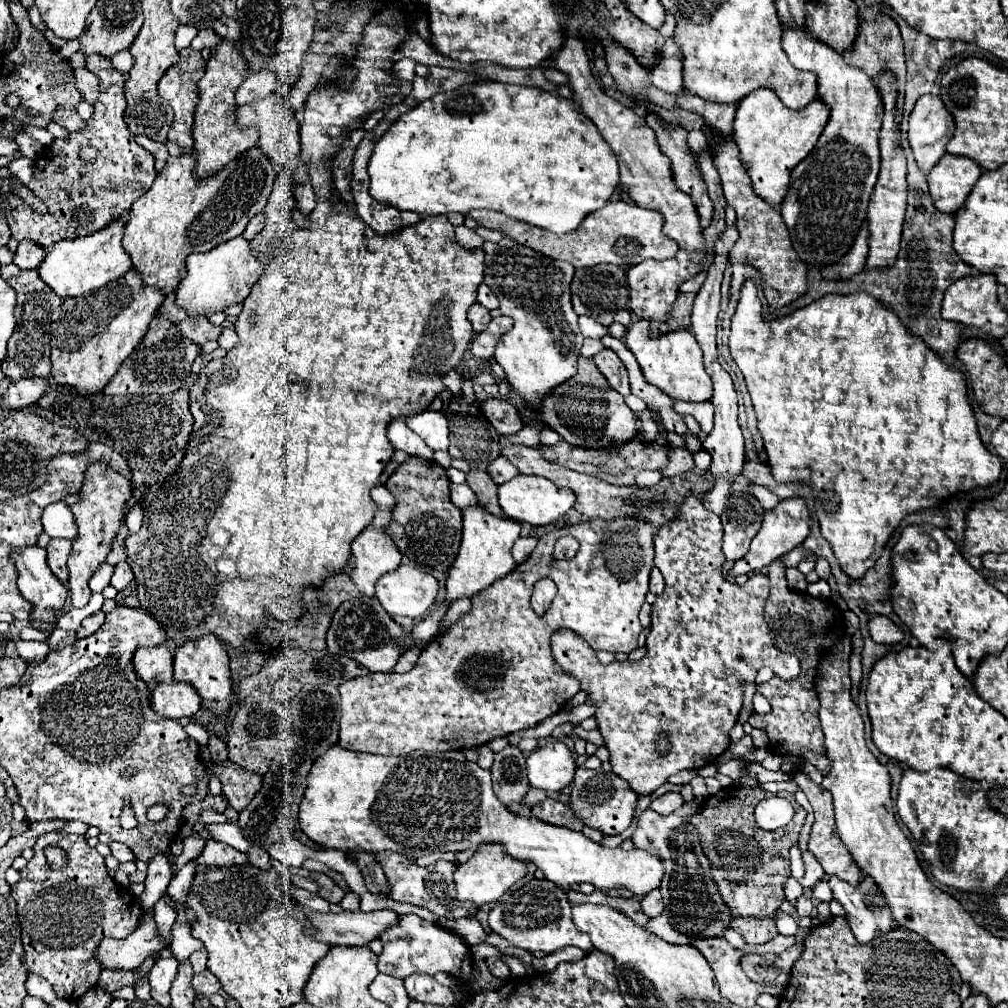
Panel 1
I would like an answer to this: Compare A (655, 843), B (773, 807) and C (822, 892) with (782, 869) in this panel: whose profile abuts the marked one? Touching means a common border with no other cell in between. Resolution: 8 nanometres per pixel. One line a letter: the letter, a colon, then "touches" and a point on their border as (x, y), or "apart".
A: touches (710, 867)
B: touches (766, 828)
C: apart

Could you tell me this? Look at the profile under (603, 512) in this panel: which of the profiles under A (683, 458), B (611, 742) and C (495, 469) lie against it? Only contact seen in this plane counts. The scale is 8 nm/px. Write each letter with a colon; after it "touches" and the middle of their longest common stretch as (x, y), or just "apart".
A: touches (681, 473)
B: touches (678, 508)
C: touches (511, 463)

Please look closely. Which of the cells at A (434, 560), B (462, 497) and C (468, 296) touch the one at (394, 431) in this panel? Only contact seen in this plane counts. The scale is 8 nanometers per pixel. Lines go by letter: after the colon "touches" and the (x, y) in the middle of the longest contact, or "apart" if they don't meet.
A: touches (421, 457)
B: apart
C: touches (386, 429)

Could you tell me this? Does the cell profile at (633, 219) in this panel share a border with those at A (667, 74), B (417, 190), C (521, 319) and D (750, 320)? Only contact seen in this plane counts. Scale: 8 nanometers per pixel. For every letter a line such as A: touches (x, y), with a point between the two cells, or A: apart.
A: apart
B: touches (534, 224)
C: touches (539, 252)
D: apart

